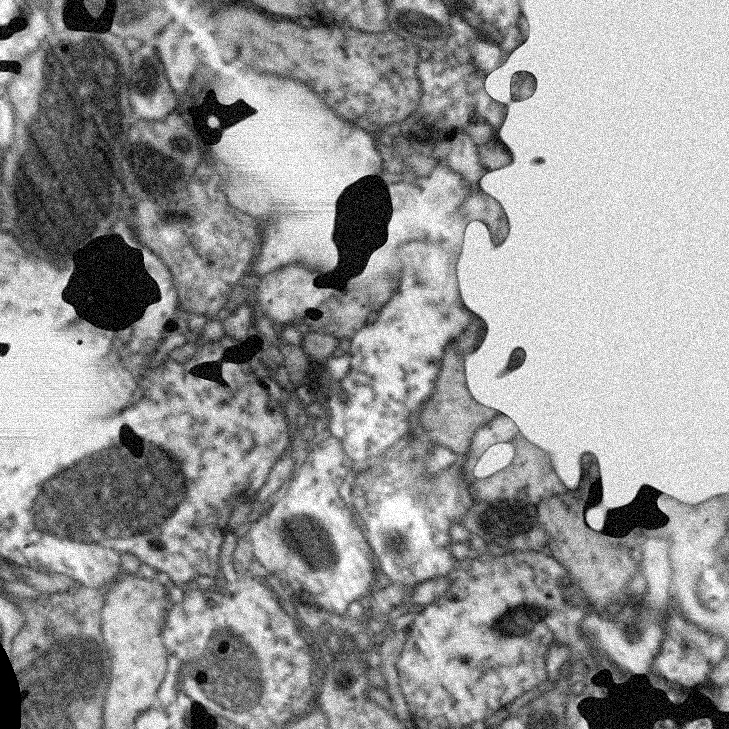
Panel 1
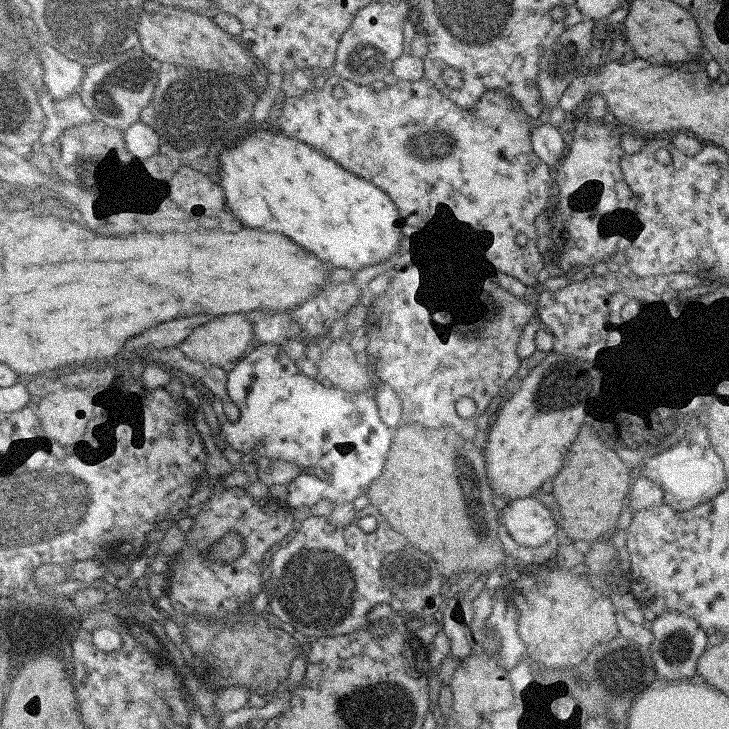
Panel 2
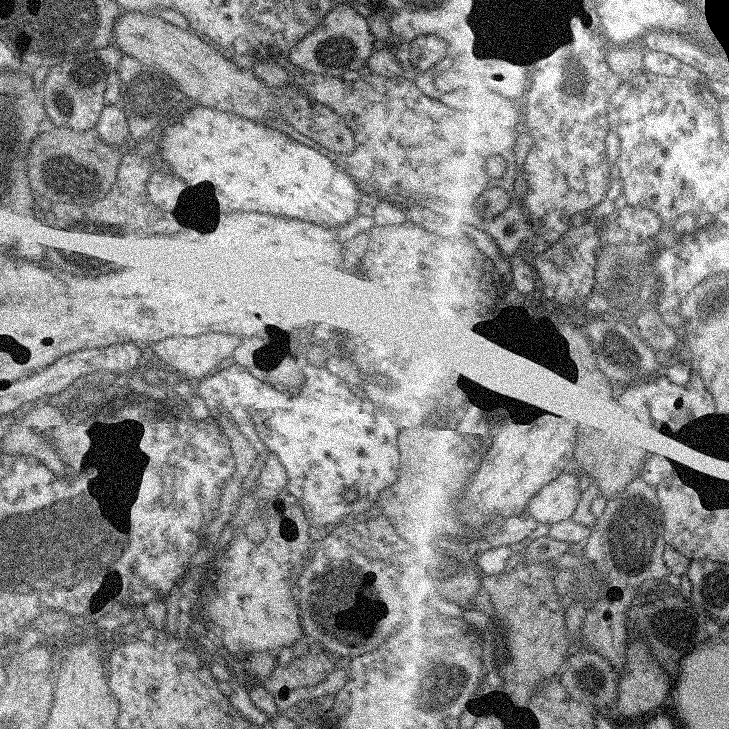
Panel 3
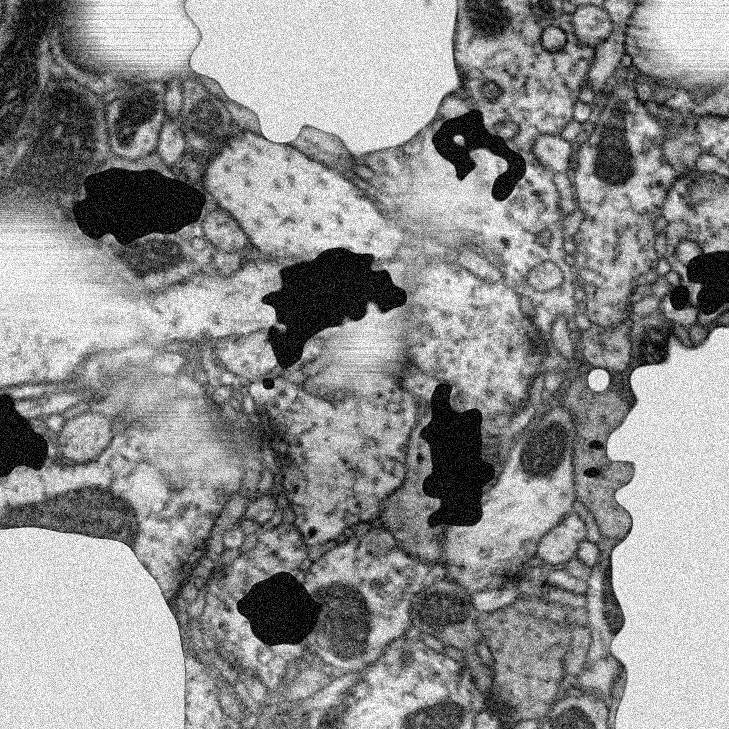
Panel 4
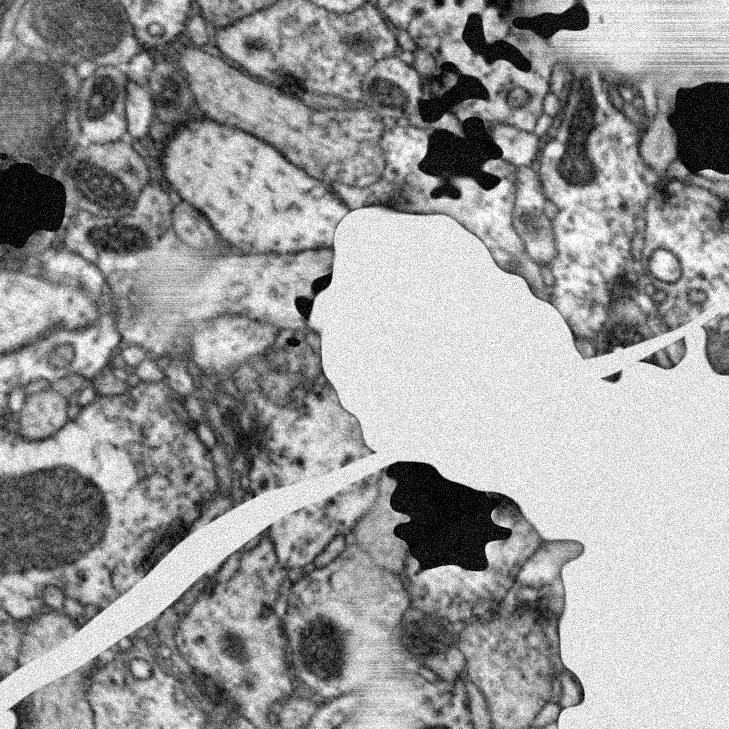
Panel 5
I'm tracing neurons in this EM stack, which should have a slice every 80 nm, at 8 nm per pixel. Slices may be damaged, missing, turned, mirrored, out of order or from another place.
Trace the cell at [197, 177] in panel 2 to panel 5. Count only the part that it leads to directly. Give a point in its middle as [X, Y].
[190, 227]

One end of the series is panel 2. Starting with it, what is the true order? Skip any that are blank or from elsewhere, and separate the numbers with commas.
2, 3, 4, 5, 1

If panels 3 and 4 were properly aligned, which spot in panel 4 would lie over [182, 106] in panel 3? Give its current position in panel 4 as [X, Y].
[238, 137]

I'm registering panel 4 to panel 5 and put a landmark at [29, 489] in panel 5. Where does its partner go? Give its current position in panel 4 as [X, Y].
[69, 506]

